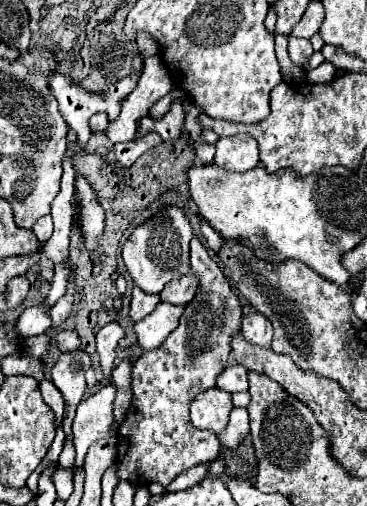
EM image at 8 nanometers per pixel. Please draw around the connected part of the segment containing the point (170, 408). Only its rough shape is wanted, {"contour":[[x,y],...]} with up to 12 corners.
{"contour":[[198,236],[196,298],[132,368],[118,478],[168,486],[218,458],[190,402],[216,384],[242,308]]}

